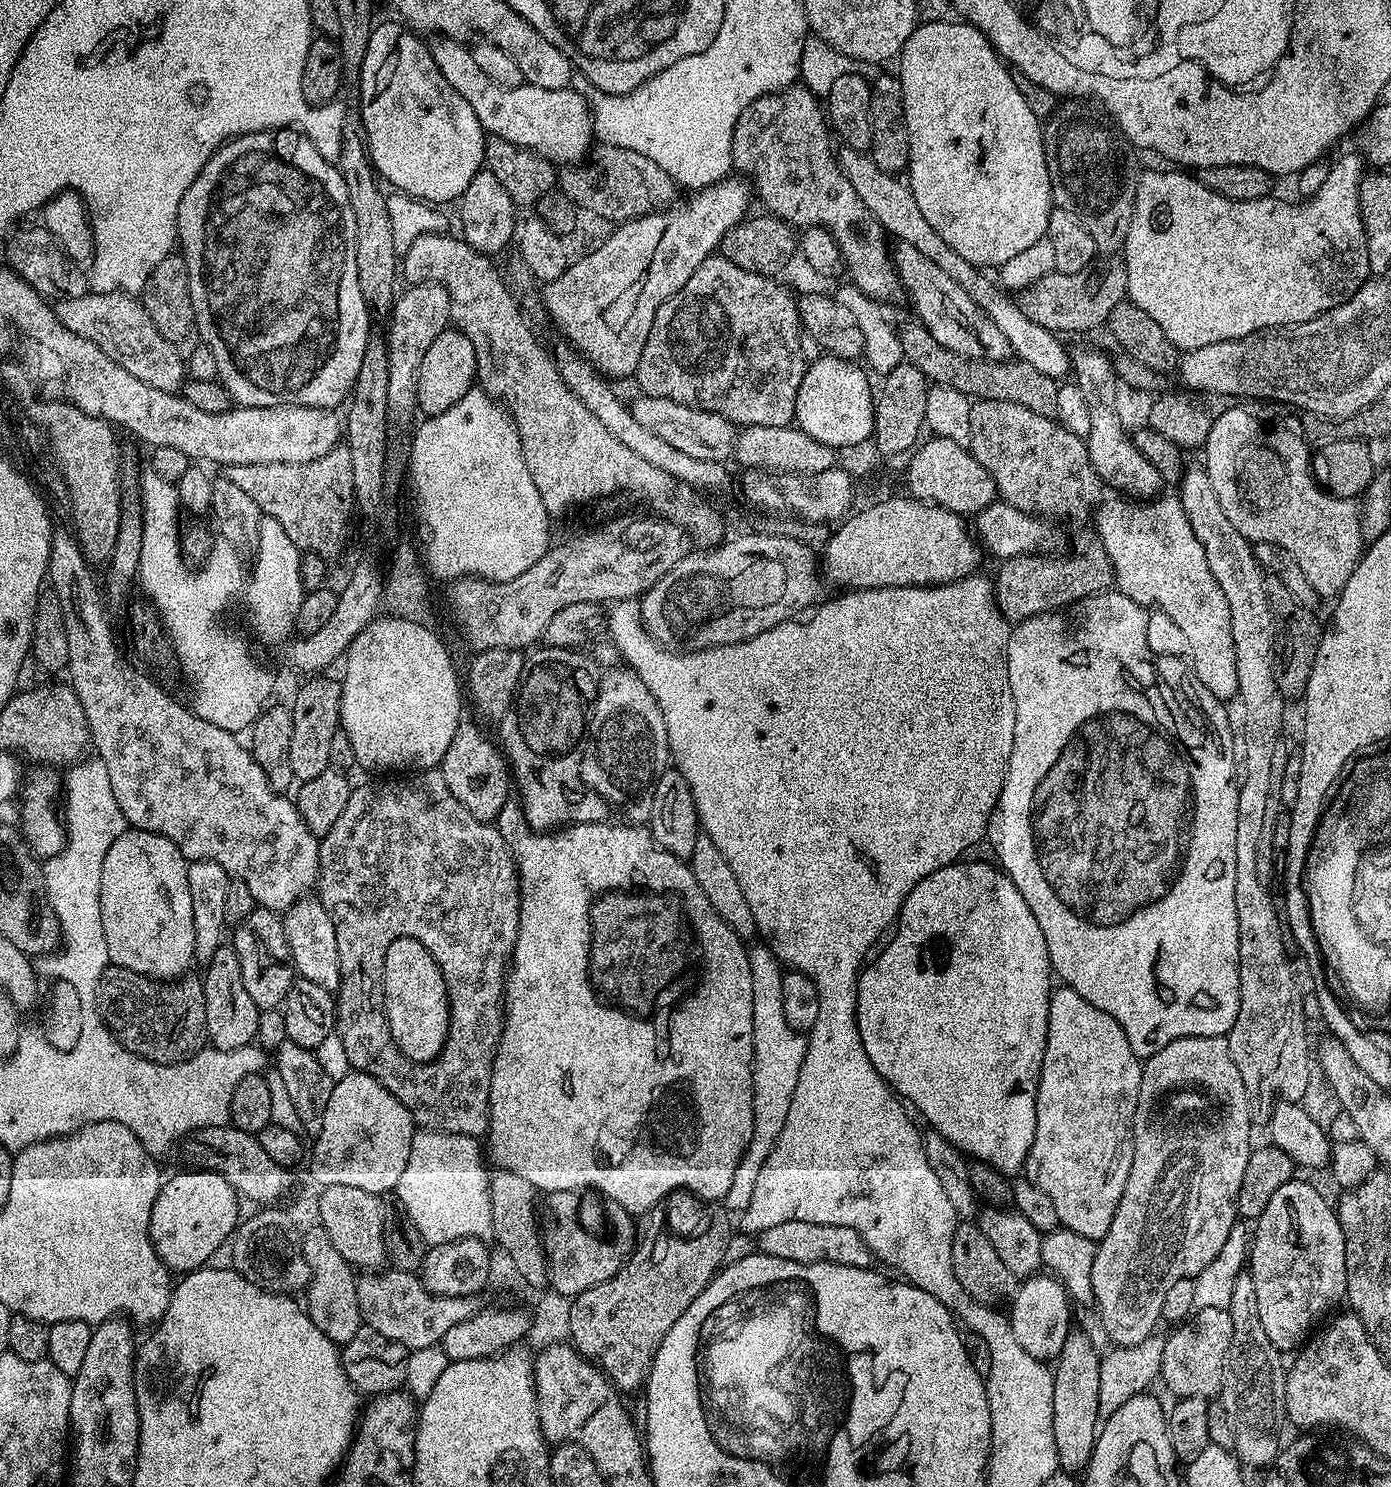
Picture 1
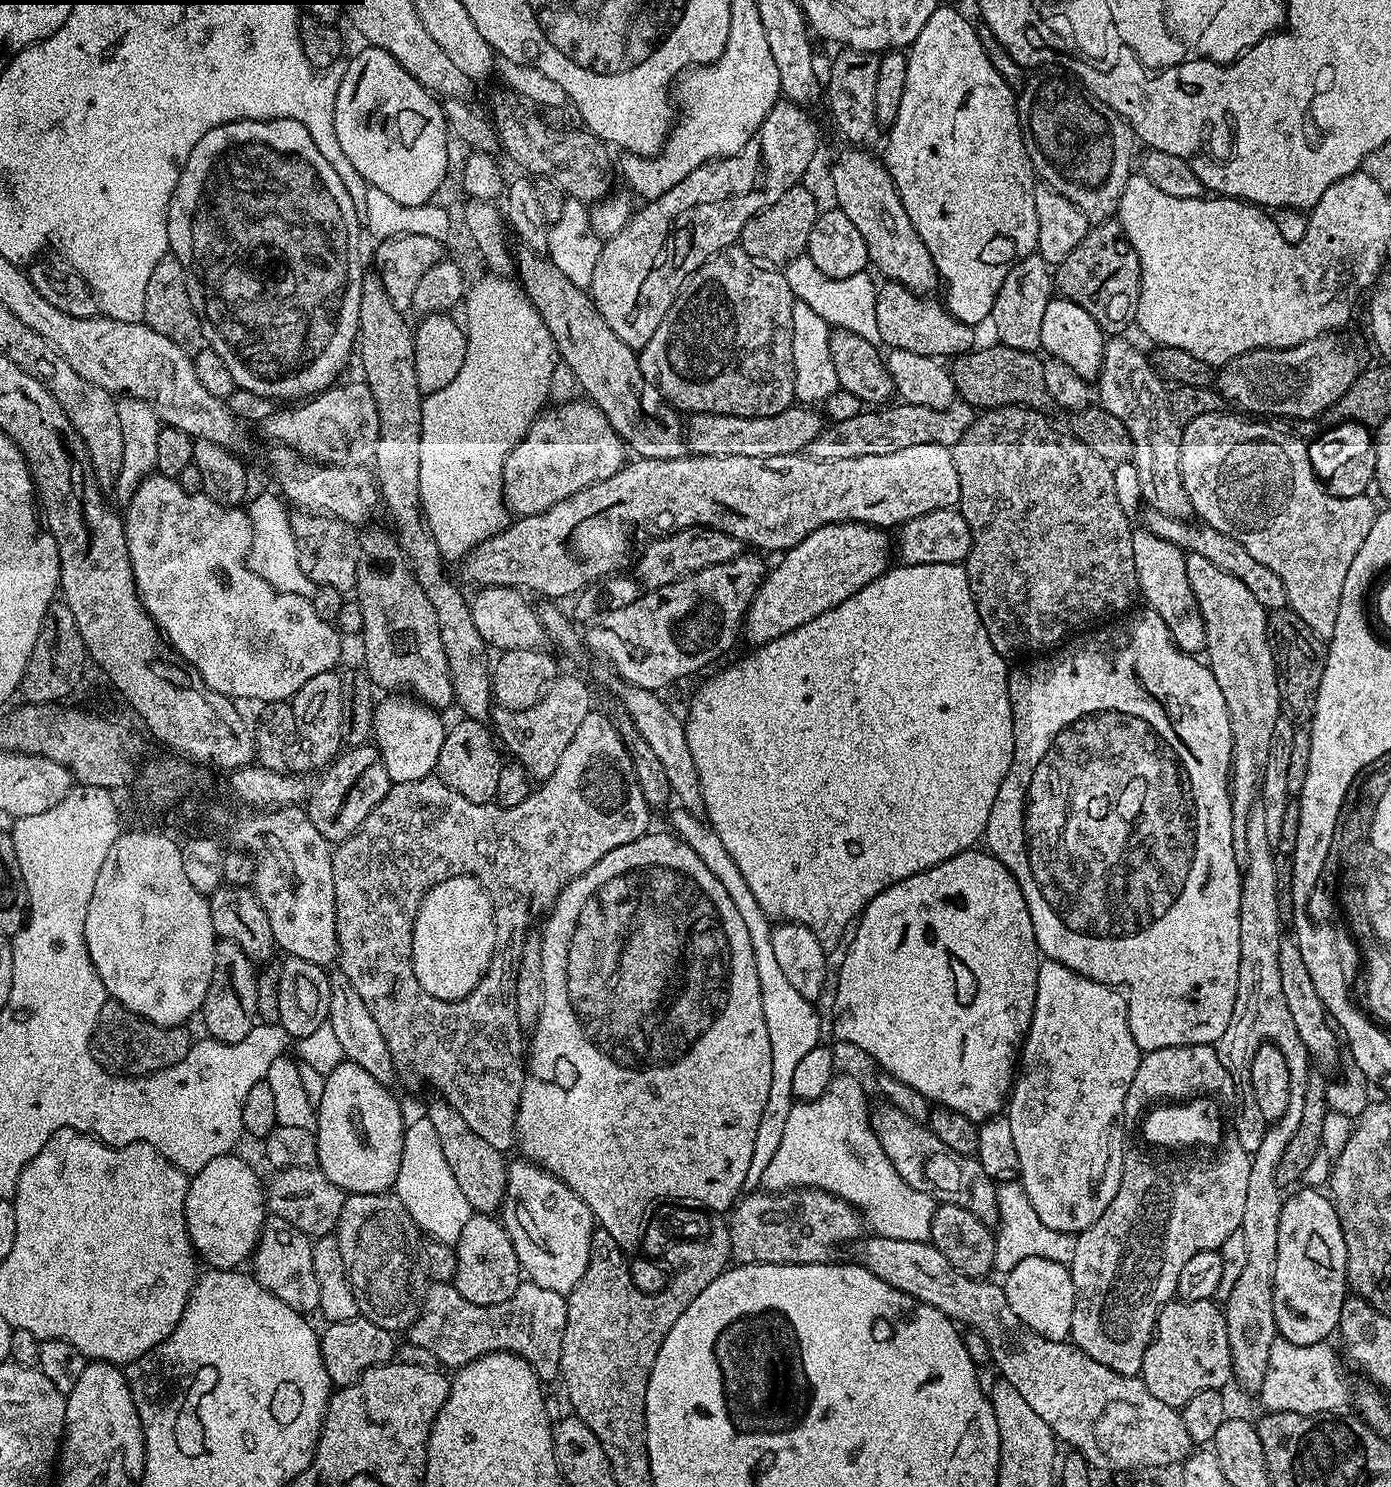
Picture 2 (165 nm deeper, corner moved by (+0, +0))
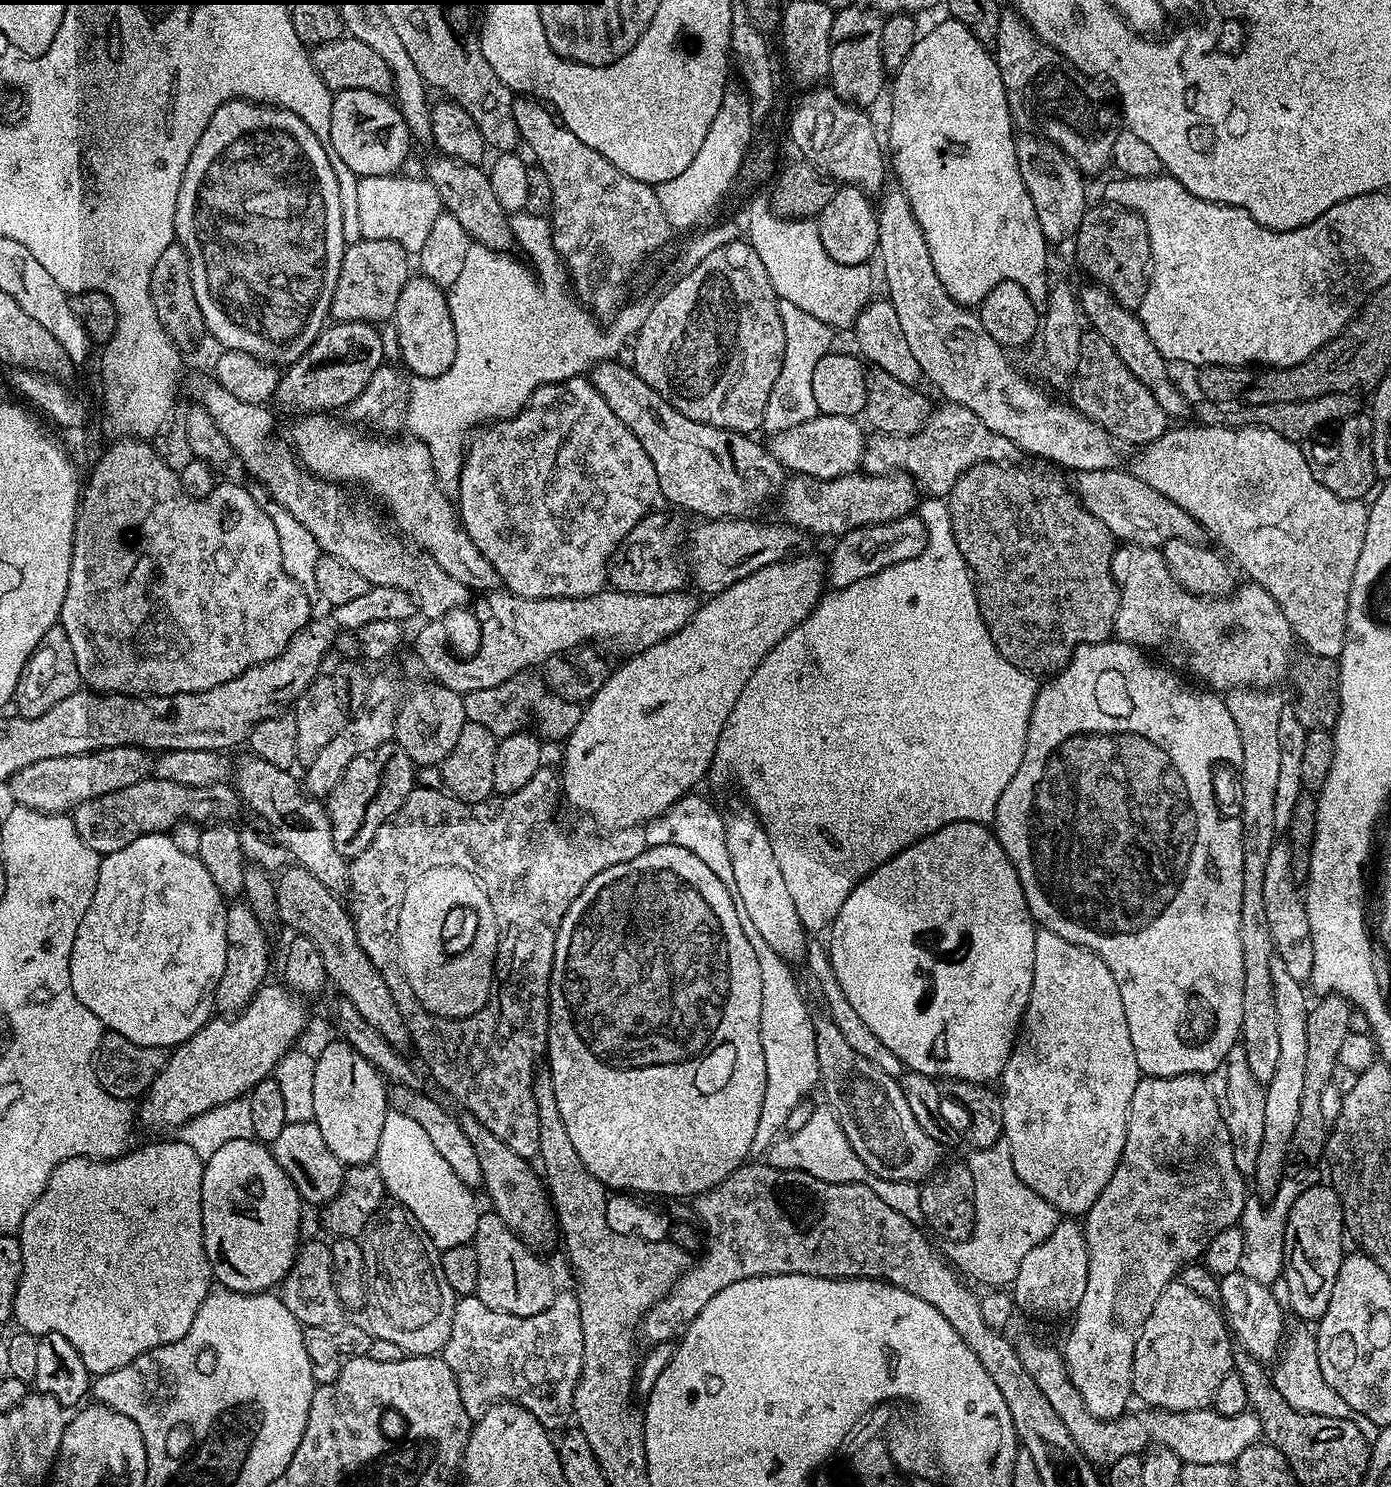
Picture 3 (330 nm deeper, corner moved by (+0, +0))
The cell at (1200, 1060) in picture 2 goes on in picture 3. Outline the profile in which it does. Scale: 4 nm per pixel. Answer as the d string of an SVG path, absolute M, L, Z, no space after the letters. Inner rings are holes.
M1203 1075L1194 1076L1144 1076L1138 1082L1134 1090L1134 1098L1130 1098L1130 1110L1128 1111L1128 1129L1126 1130L1126 1146L1122 1150L1122 1158L1110 1178L1106 1182L1106 1190L1098 1194L1098 1202L1086 1213L1083 1221L1084 1237L1088 1243L1088 1277L1086 1278L1086 1294L1082 1294L1082 1302L1078 1302L1071 1321L1072 1329L1068 1332L1068 1341L1062 1344L1064 1363L1068 1365L1068 1376L1072 1385L1082 1394L1082 1402L1086 1402L1086 1410L1094 1414L1099 1420L1118 1420L1129 1411L1128 1399L1133 1399L1132 1371L1134 1370L1134 1350L1140 1337L1142 1326L1154 1310L1154 1302L1166 1290L1168 1284L1173 1283L1179 1277L1180 1269L1188 1264L1199 1261L1205 1255L1208 1244L1222 1230L1235 1225L1240 1219L1246 1193L1244 1184L1246 1178L1234 1164L1234 1150L1230 1146L1230 1130L1226 1130L1226 1122L1218 1118L1220 1107L1216 1101L1216 1095L1211 1083Z

